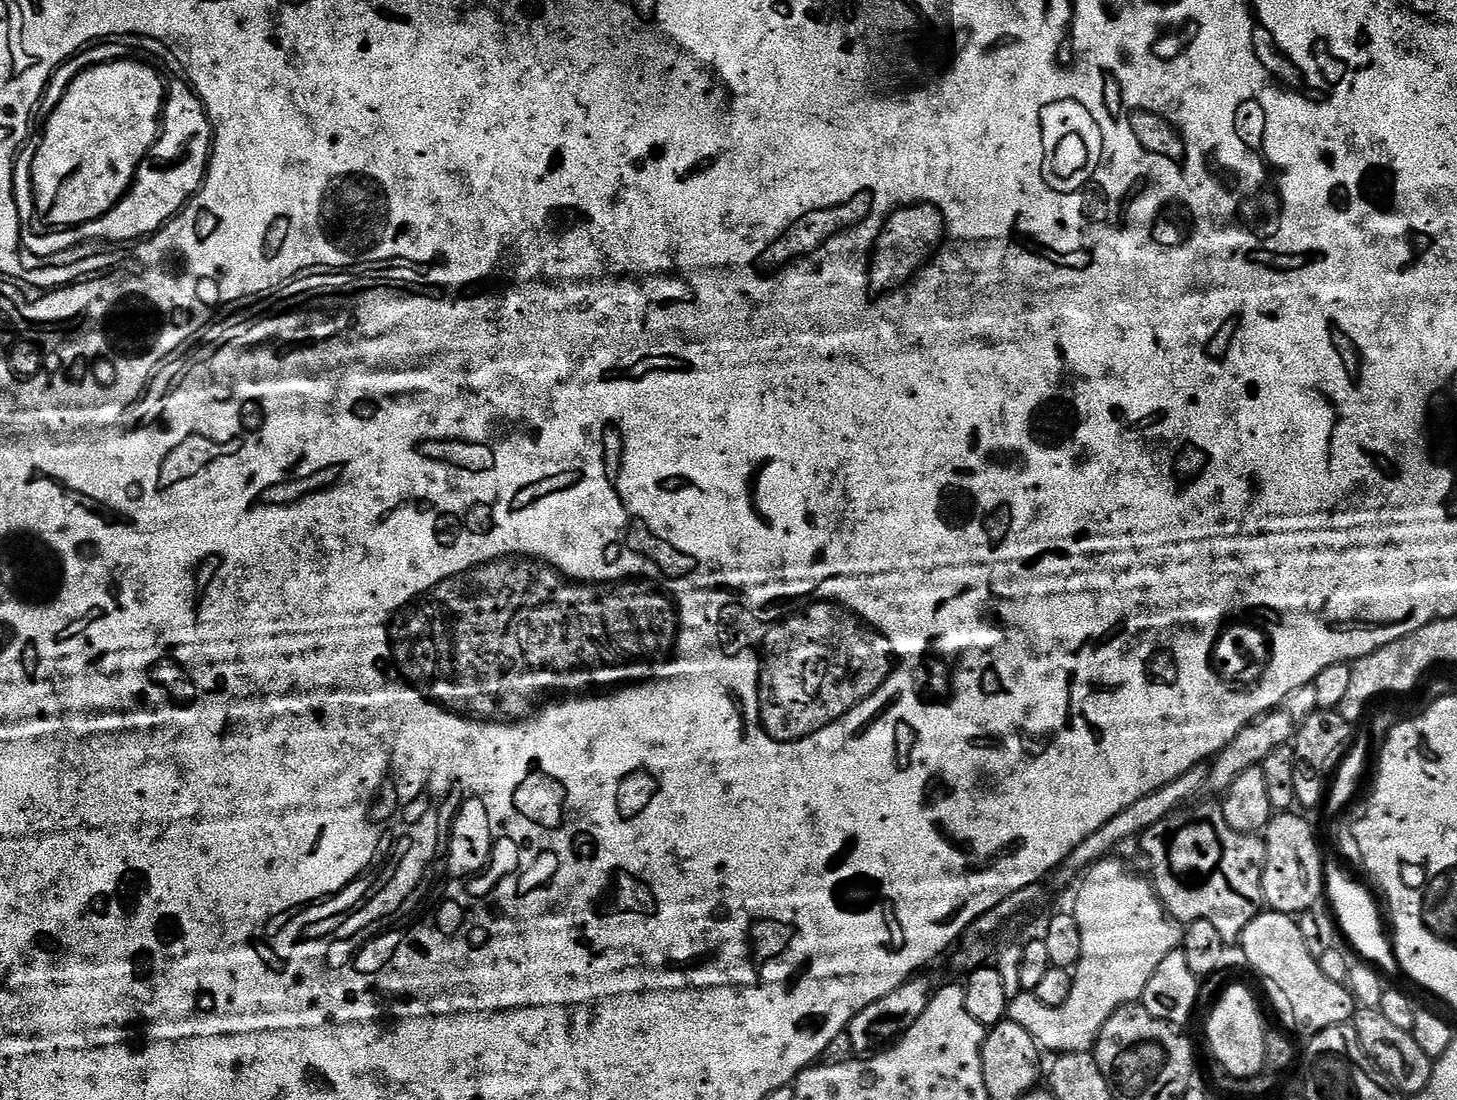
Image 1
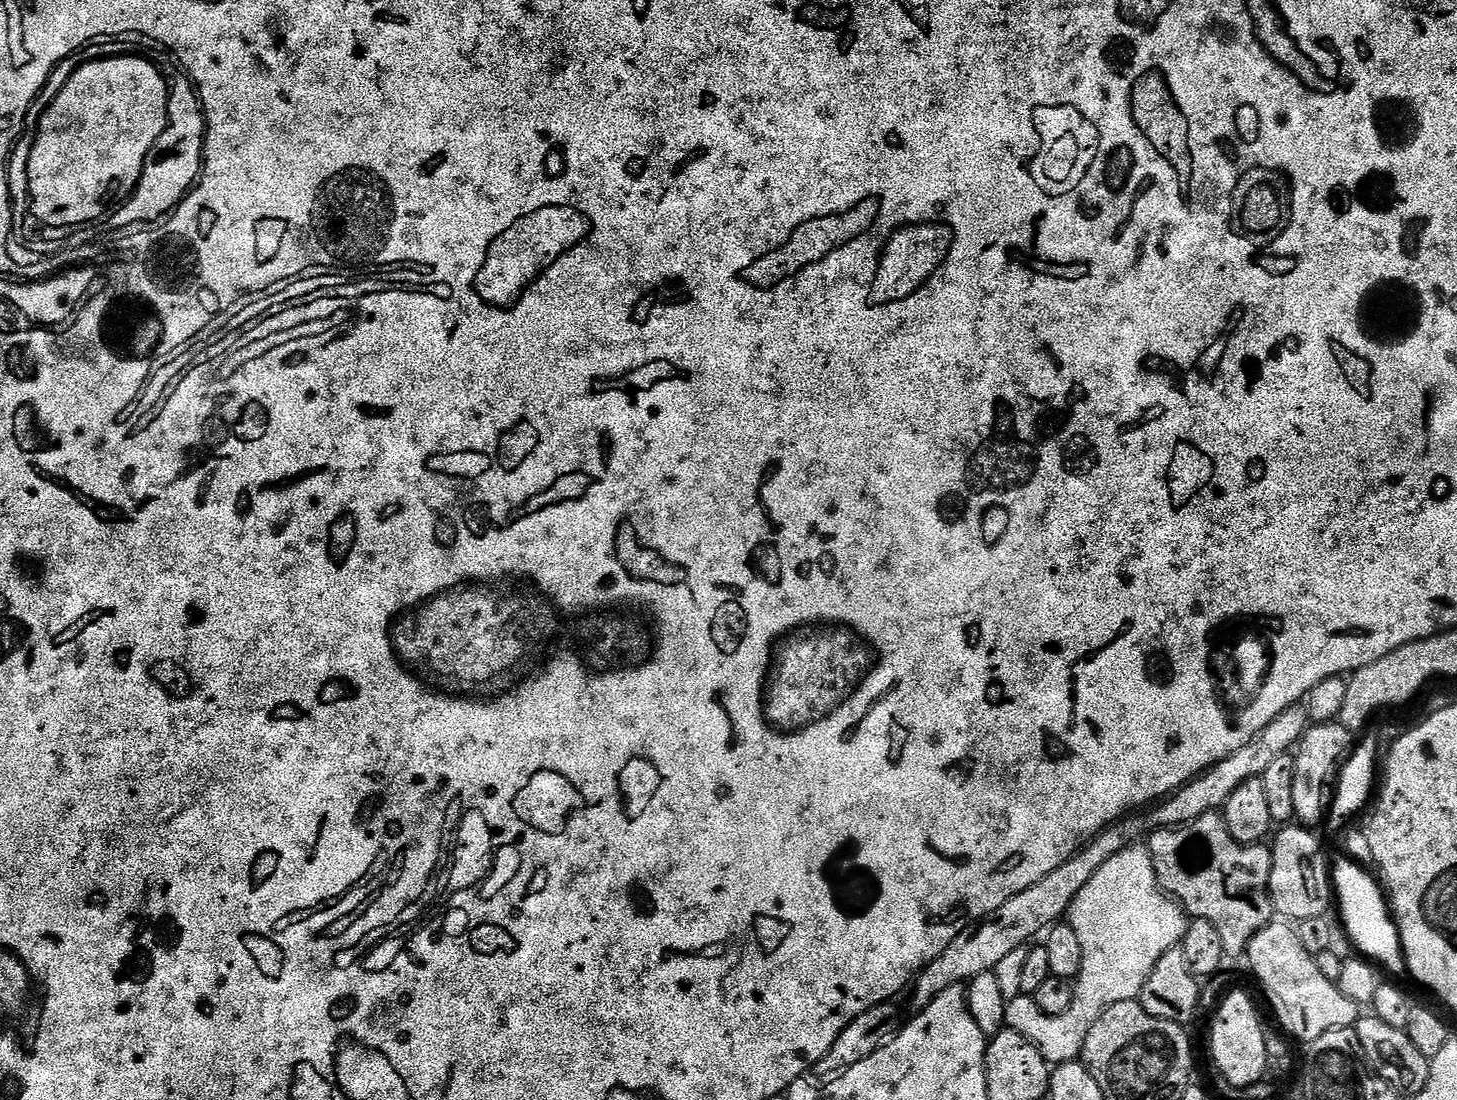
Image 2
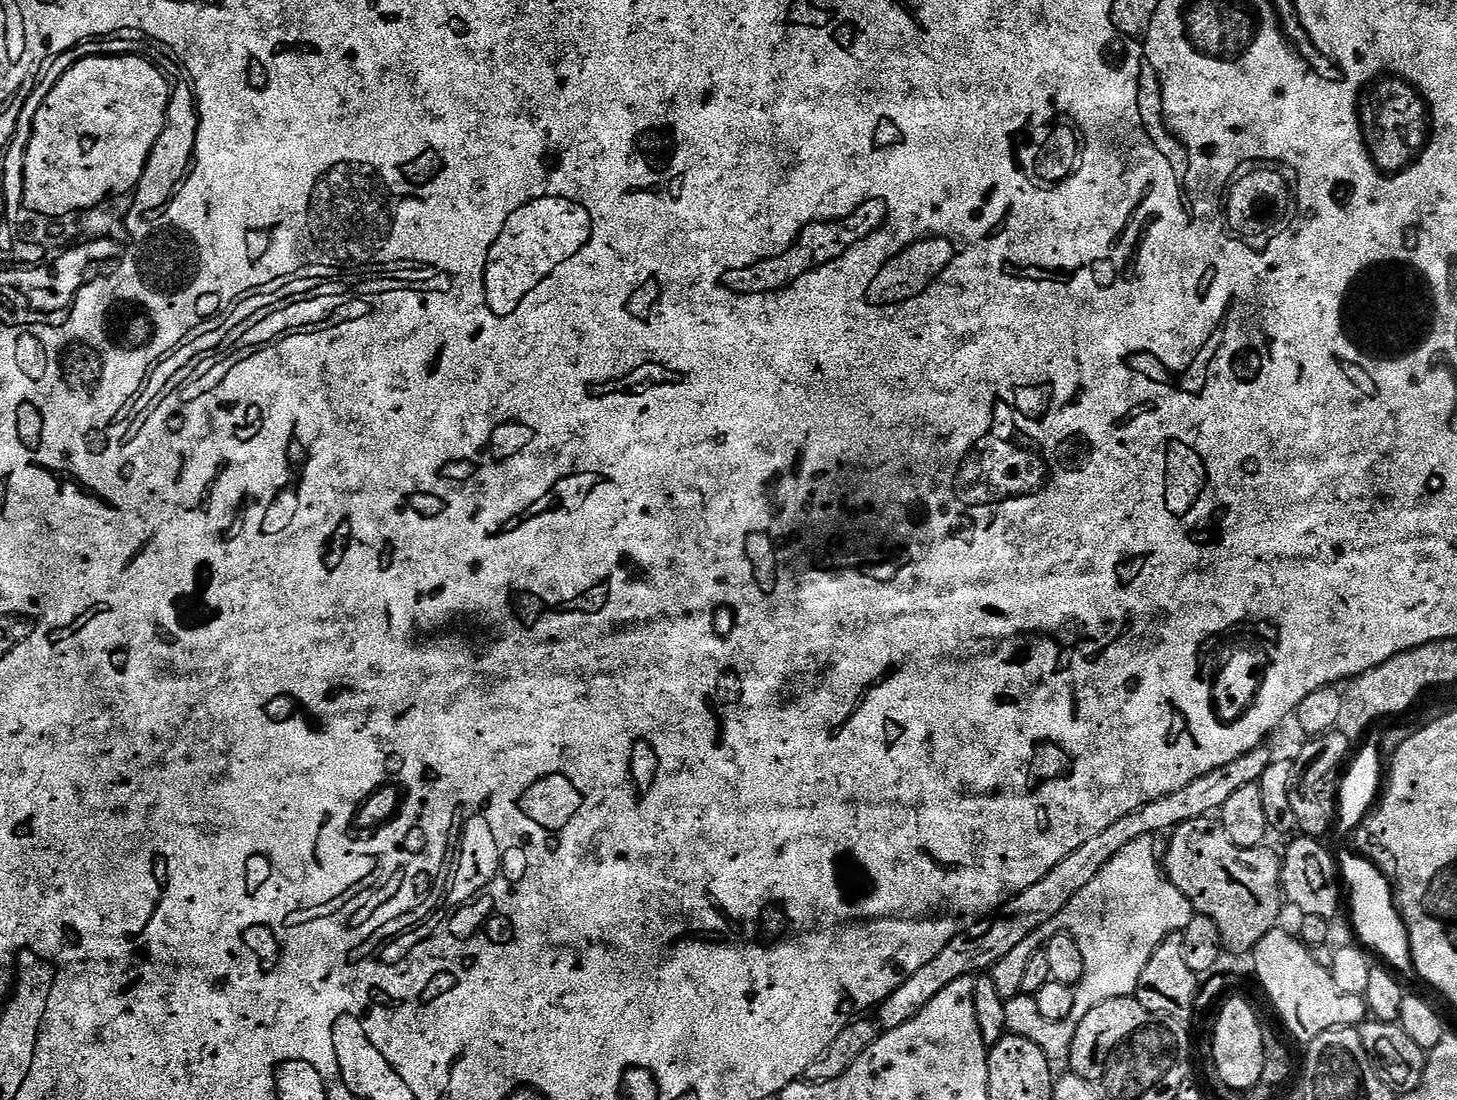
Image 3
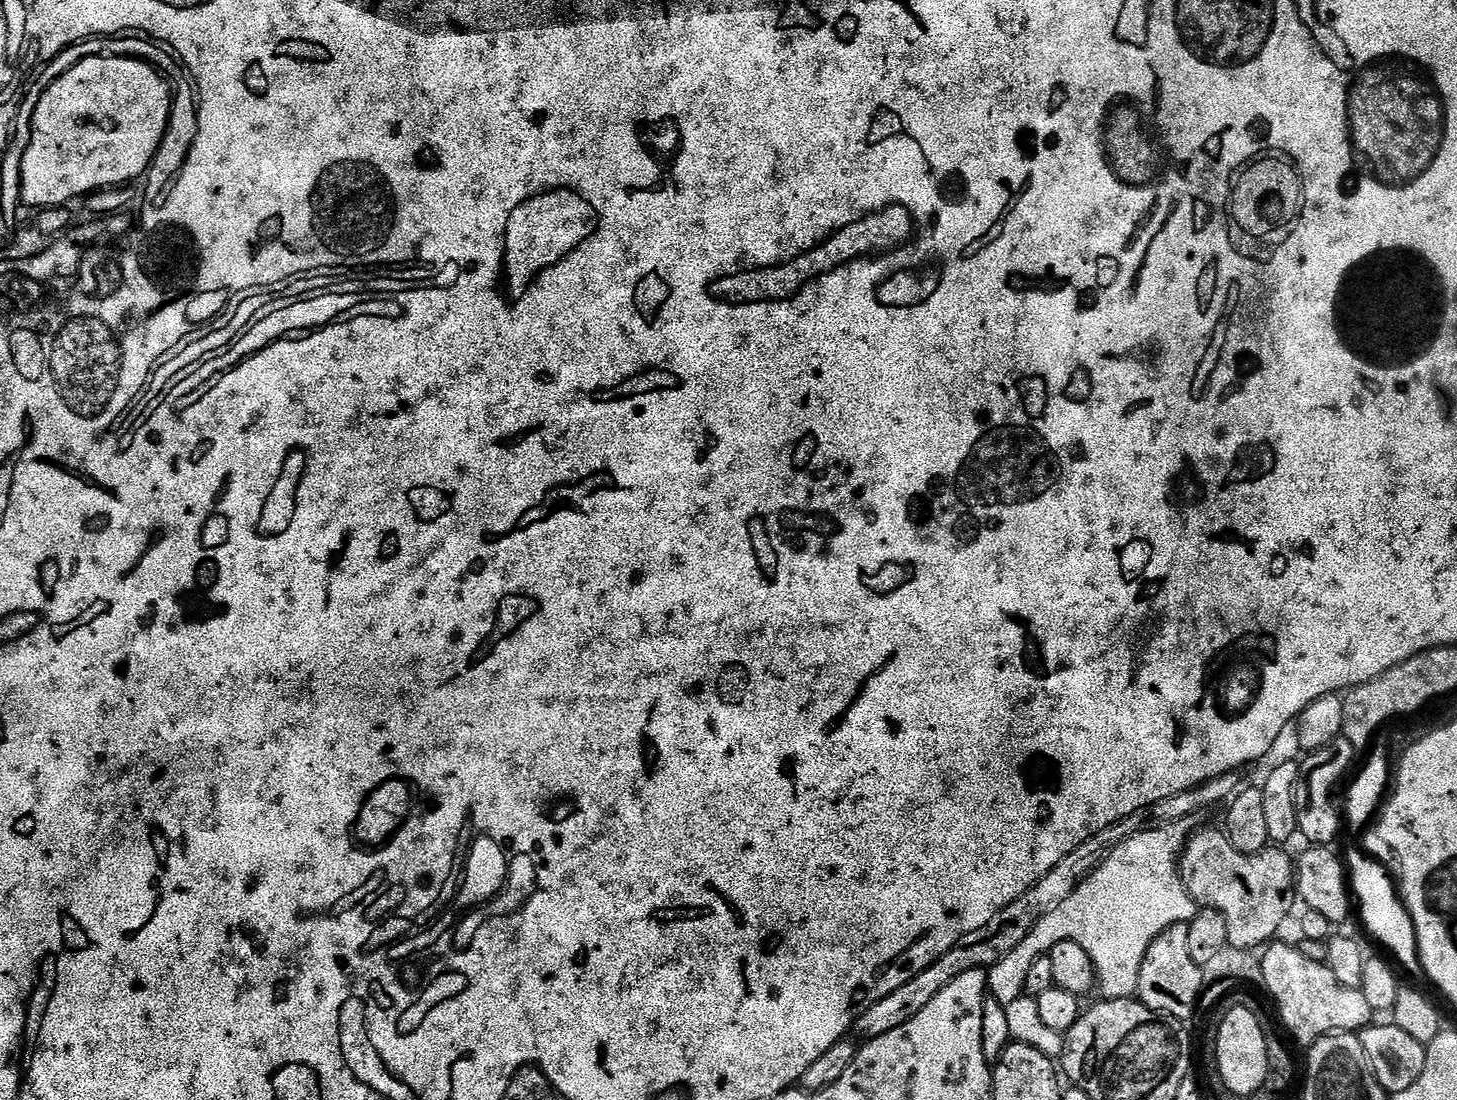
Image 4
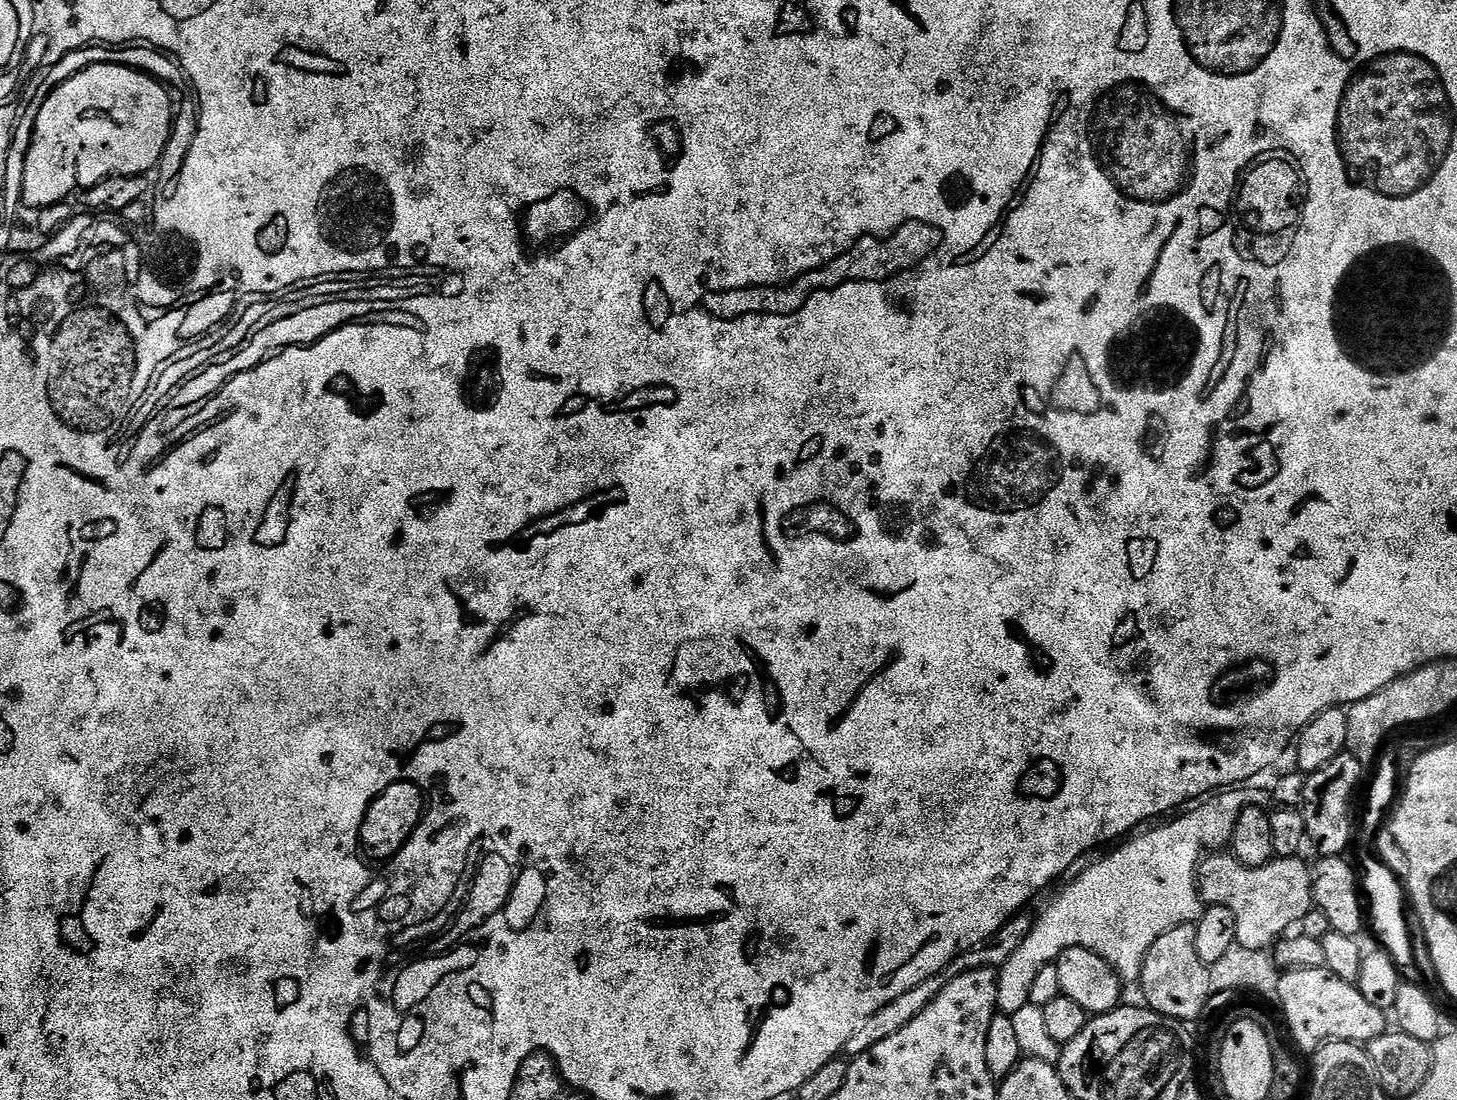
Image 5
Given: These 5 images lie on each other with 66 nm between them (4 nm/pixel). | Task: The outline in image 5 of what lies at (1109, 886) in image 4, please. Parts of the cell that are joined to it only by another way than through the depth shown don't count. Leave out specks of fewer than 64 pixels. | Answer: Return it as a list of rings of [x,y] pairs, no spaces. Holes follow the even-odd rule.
[[[1256,786],[1217,791],[1184,810],[1189,812],[1181,811],[1172,818],[1177,820],[1169,819],[1164,822],[1169,824],[1161,828],[1141,831],[1136,834],[1141,836],[1125,839],[1116,846],[1121,848],[1114,849],[1105,860],[1090,865],[1077,880],[1070,881],[1060,897],[1040,917],[1035,917],[1023,947],[1091,948],[1115,970],[1121,981],[1139,981],[1142,962],[1156,939],[1174,926],[1199,920],[1204,913],[1206,905],[1200,899],[1198,887],[1201,859],[1206,850],[1231,845],[1232,831],[1242,810],[1265,803],[1263,794],[1252,787]]]

